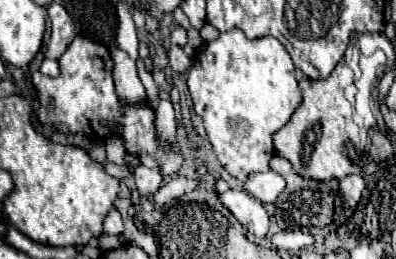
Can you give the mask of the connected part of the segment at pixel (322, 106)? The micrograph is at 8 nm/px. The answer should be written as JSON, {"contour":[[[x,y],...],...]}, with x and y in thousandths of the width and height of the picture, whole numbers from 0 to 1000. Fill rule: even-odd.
{"contour":[[[856,239],[836,278],[836,293],[821,309],[765,301],[755,317],[765,394],[745,425],[735,463],[689,533],[694,595],[725,610],[755,680],[795,695],[836,695],[912,664],[912,641],[902,641],[881,610],[881,564],[902,564],[902,587],[912,587],[907,486],[891,471],[886,402],[881,386],[871,394],[866,363],[871,332],[886,317],[891,317],[891,270],[881,263],[876,239]]]}

